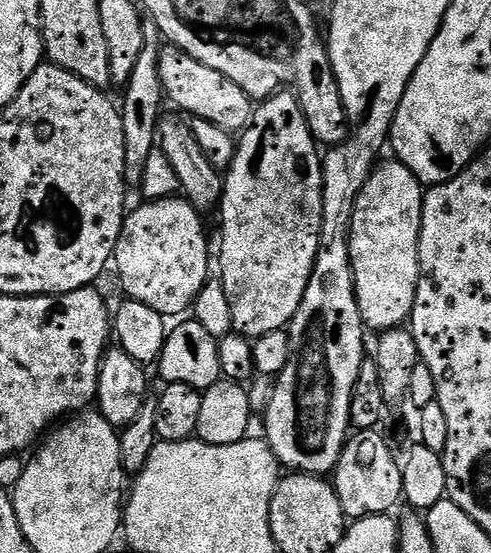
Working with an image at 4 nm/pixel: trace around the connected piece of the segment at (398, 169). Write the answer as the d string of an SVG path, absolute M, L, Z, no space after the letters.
M381 162L366 181L362 193L358 193L348 238L358 309L365 328L373 333L390 331L393 327L407 324L411 320L420 276L418 241L426 191L405 163L391 162Z

